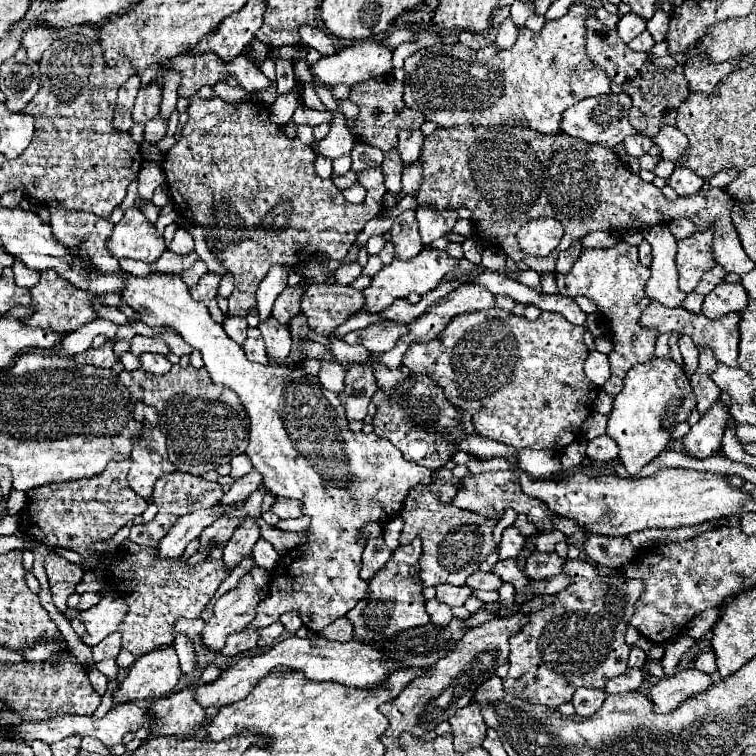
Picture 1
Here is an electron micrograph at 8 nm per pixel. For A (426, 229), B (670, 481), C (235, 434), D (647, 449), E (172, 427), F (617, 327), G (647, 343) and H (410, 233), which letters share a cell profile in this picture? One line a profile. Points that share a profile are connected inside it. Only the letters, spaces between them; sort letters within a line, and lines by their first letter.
A
B
C E
D
F G
H

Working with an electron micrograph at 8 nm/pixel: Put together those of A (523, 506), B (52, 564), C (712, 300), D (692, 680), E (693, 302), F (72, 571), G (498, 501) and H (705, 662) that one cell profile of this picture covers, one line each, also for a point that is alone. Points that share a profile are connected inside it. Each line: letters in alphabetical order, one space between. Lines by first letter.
A G
B F
C
D
E
H

